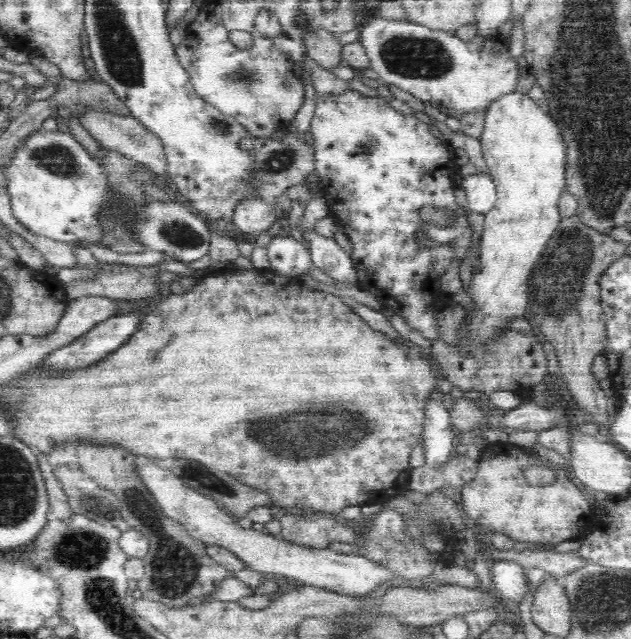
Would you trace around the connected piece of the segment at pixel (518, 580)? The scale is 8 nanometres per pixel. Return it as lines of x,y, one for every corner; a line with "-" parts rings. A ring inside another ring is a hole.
501,560
491,563
492,586
497,590
499,598
507,597
511,601
523,601
527,595
527,577
525,568
513,561

